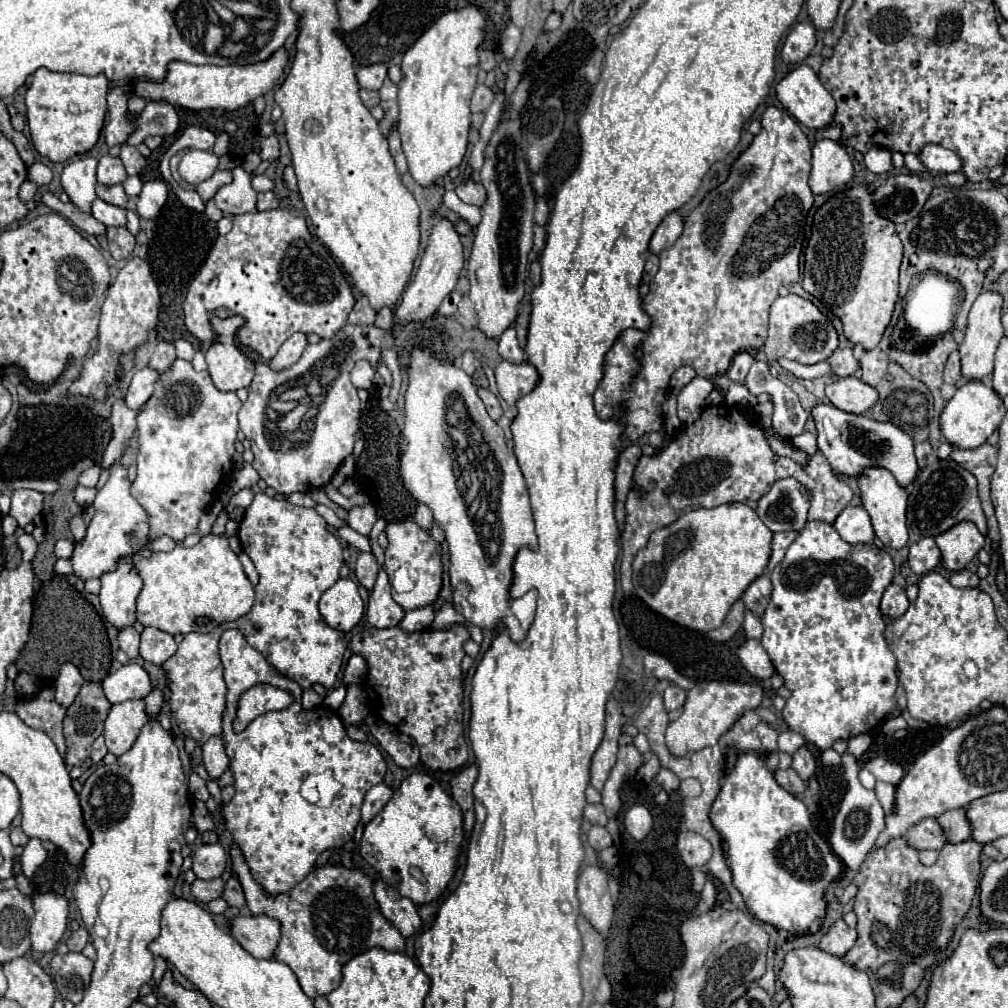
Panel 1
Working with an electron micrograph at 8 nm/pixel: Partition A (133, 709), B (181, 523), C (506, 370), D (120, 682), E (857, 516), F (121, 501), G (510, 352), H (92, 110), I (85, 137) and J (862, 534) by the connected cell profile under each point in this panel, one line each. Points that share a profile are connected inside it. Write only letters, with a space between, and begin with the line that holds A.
A
B
C
D
E J
F
G
H I

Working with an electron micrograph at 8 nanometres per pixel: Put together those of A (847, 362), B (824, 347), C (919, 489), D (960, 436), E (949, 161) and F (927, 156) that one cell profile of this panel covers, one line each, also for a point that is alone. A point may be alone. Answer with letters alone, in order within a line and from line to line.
A
B
C
D
E F

